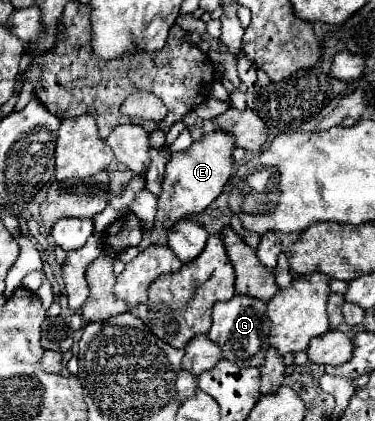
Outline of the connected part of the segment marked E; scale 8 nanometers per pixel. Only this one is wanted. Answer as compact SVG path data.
M211 131L205 133L199 141L195 141L187 151L179 151L171 155L163 177L163 191L157 197L159 205L157 205L155 225L151 231L153 243L165 245L167 231L171 225L175 225L179 219L201 213L213 199L221 195L225 183L233 173L233 149L235 149L235 139L231 139L231 135L223 135L221 131Z

